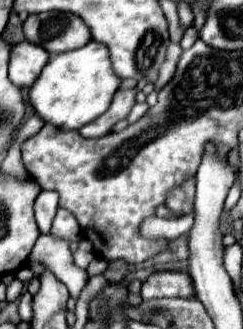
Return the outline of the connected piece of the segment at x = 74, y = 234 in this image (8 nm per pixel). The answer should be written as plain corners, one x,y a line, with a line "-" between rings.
59,209
53,221
53,233
55,237
65,237
69,241
79,241
79,223
75,215
67,209

